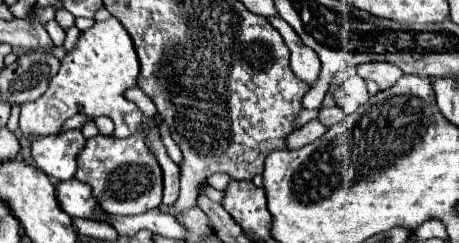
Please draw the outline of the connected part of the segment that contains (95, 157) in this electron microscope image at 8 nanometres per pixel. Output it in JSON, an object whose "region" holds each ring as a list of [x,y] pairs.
{"region":[[[139,129],[127,139],[111,135],[97,135],[87,139],[87,147],[79,155],[79,171],[75,175],[81,183],[87,183],[99,199],[99,205],[113,215],[139,215],[157,209],[163,201],[163,171],[147,147],[147,131]]]}

